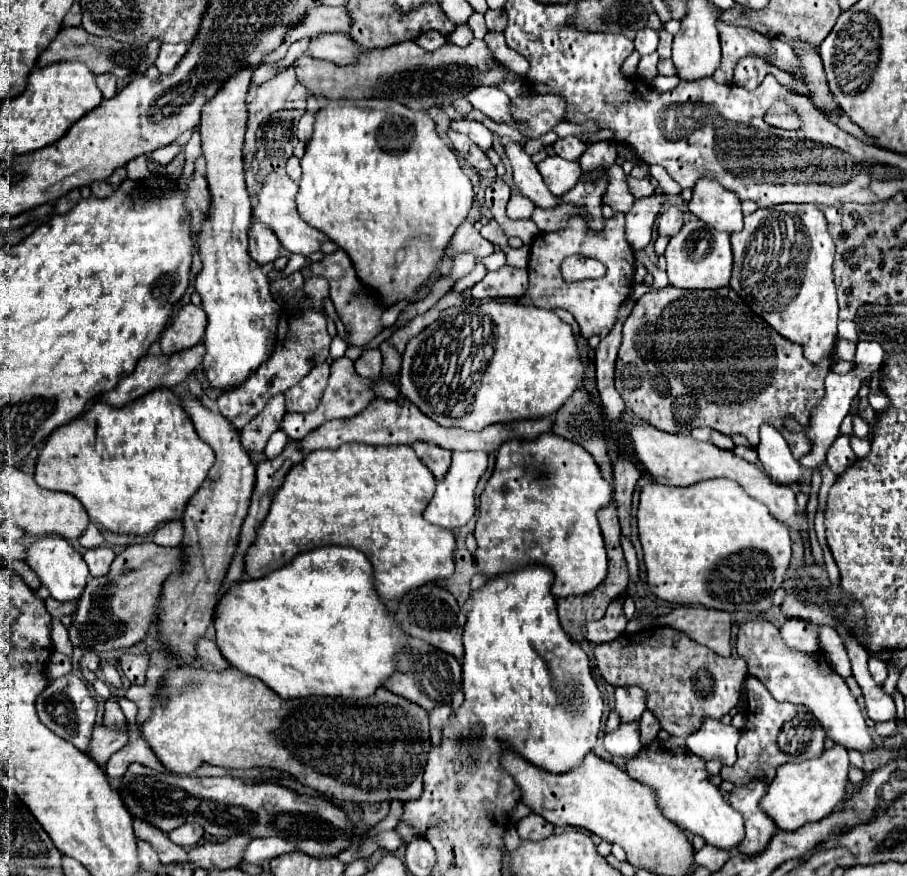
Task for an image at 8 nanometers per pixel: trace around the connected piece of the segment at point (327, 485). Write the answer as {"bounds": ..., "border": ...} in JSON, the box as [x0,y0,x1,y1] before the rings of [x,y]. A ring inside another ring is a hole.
{"bounds":[244,442,456,600],"border":[[[352,442],[352,444],[342,444],[338,450],[314,450],[314,452],[306,454],[306,458],[300,464],[296,464],[296,466],[292,466],[288,470],[288,474],[284,476],[282,486],[274,492],[270,510],[268,510],[264,522],[256,528],[256,538],[254,538],[252,546],[246,550],[246,554],[244,554],[244,570],[246,570],[246,574],[250,578],[262,578],[264,574],[268,574],[272,570],[278,570],[280,566],[288,564],[302,550],[312,550],[312,548],[328,546],[328,544],[350,546],[350,548],[356,548],[362,554],[366,554],[366,558],[372,562],[372,568],[374,568],[374,588],[380,594],[380,598],[384,598],[384,600],[398,600],[408,590],[414,590],[416,586],[420,586],[424,582],[430,582],[430,580],[448,578],[454,572],[454,558],[452,558],[452,550],[456,546],[454,534],[444,530],[444,528],[438,528],[434,524],[428,524],[422,518],[422,512],[424,512],[424,508],[428,506],[433,498],[435,490],[436,479],[432,476],[432,472],[418,460],[418,456],[414,454],[412,446],[370,446],[370,444],[356,444],[356,442]]]}

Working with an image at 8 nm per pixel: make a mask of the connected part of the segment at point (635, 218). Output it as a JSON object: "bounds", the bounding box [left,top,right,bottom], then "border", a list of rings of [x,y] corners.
{"bounds":[626,194,666,250],"border":[[[652,194],[646,198],[634,200],[632,210],[626,214],[626,240],[632,250],[644,250],[650,242],[654,222],[666,204],[664,194]]]}

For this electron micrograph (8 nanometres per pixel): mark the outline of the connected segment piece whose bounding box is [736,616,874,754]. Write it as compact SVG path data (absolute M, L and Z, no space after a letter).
M756 616L740 626L736 652L740 658L746 660L748 672L768 688L774 700L808 706L808 710L822 724L828 738L832 738L834 742L840 742L846 748L860 750L862 754L872 750L874 742L870 736L870 726L866 724L866 718L856 698L848 690L844 678L840 678L832 670L832 666L828 664L822 652L806 654L794 648L788 648L780 636L780 630L764 616Z

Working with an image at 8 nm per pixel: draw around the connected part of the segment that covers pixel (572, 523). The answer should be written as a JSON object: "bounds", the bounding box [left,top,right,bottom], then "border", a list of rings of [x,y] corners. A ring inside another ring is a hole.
{"bounds":[472,434,612,598],"border":[[[540,434],[534,440],[512,438],[504,442],[496,456],[494,472],[480,496],[476,520],[476,552],[472,554],[480,572],[492,580],[496,576],[516,572],[524,566],[542,564],[554,572],[552,594],[566,598],[574,594],[592,592],[606,576],[606,550],[596,512],[612,498],[612,486],[602,478],[594,458],[580,446],[556,436]]]}

